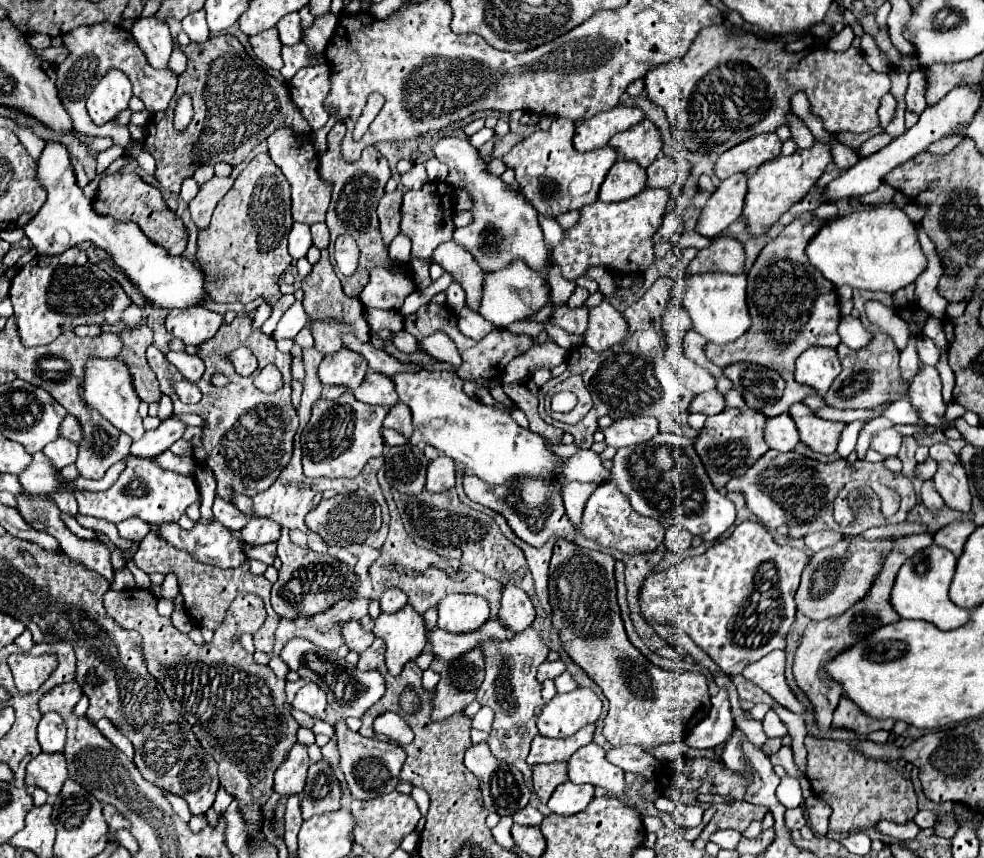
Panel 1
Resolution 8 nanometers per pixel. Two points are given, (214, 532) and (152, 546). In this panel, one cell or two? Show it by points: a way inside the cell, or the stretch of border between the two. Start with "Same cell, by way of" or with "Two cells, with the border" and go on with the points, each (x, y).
Two cells, with the border (151, 531), (157, 531), (162, 540), (177, 545), (179, 549), (187, 550), (192, 555), (192, 558), (204, 564), (226, 569), (239, 568), (249, 561)

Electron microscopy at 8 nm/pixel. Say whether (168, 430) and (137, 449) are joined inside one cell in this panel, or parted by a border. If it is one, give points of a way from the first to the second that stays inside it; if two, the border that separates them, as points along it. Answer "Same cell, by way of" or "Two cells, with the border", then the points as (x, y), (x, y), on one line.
Same cell, by way of (152, 440)

